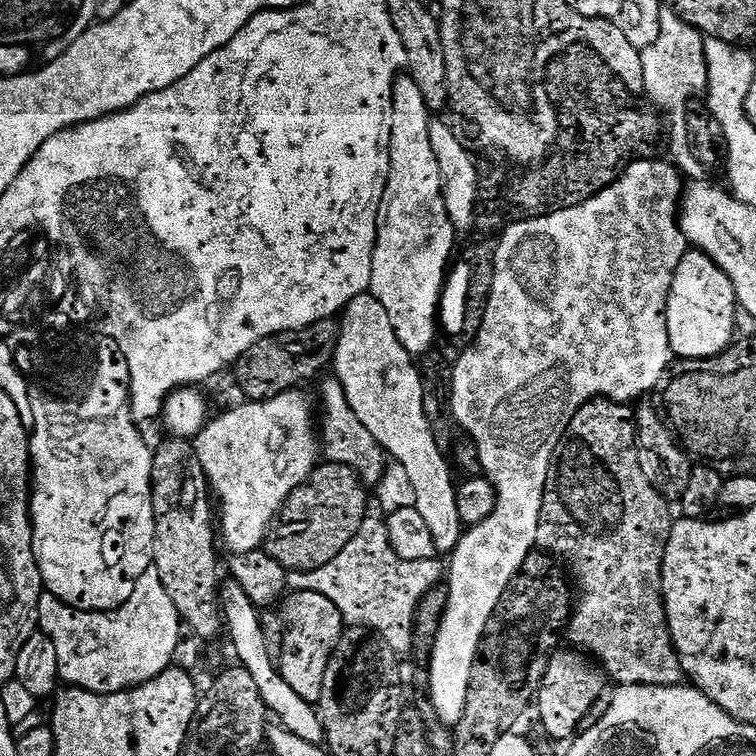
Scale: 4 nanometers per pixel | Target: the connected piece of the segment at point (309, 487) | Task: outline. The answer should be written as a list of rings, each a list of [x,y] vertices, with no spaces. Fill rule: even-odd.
[[[321,463],[306,480],[290,493],[288,501],[280,507],[266,537],[267,553],[292,574],[294,572],[312,572],[315,568],[327,569],[328,564],[335,556],[364,527],[366,517],[370,512],[368,511],[368,496],[364,491],[366,491],[365,485],[354,469],[342,464]]]

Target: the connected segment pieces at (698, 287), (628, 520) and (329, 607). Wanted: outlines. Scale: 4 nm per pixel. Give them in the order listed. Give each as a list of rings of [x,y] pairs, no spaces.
[[[689,250],[684,253],[682,262],[678,262],[678,270],[674,274],[674,282],[668,291],[666,306],[666,326],[668,341],[672,347],[673,357],[682,360],[708,360],[727,351],[734,340],[732,331],[736,328],[736,291],[730,278],[704,252]]]
[[[596,397],[586,406],[579,408],[551,456],[546,486],[543,490],[542,508],[544,516],[542,516],[542,526],[540,526],[540,542],[544,545],[552,545],[552,548],[556,548],[564,556],[568,556],[572,566],[578,569],[580,578],[579,596],[575,601],[575,611],[572,613],[566,629],[566,640],[568,638],[569,642],[572,643],[569,645],[575,646],[581,653],[591,657],[603,669],[609,681],[617,680],[615,682],[617,685],[640,684],[642,687],[654,686],[655,688],[670,688],[679,685],[682,680],[680,656],[677,655],[676,647],[672,644],[672,636],[668,632],[668,619],[664,613],[664,598],[660,595],[660,571],[664,561],[665,546],[674,522],[672,517],[670,518],[669,501],[654,490],[654,486],[646,478],[645,472],[641,470],[639,449],[636,443],[635,411],[631,407],[625,406],[619,401]]]
[[[317,590],[291,592],[283,597],[279,605],[280,620],[284,623],[284,641],[280,644],[280,656],[278,652],[278,667],[280,676],[288,683],[290,690],[294,690],[298,698],[316,706],[322,698],[326,666],[332,651],[345,635],[346,623],[338,606],[323,593]]]

